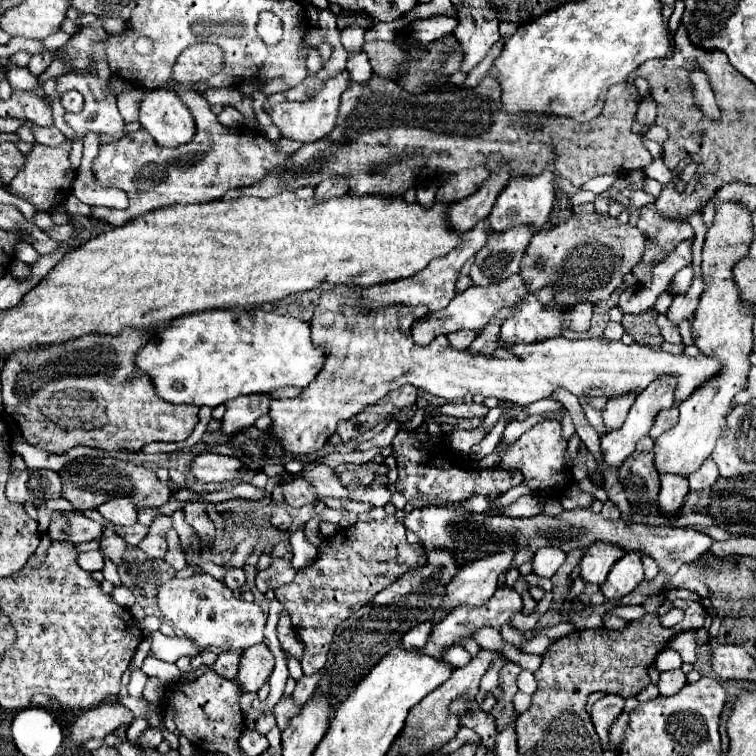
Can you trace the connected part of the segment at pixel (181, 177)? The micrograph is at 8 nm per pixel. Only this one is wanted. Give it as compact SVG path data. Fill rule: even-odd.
M199 42L185 48L179 54L177 64L173 68L173 80L177 82L175 92L193 112L197 126L197 132L189 144L177 148L161 148L155 144L149 132L139 130L99 148L99 154L93 160L95 178L103 186L113 186L123 190L129 196L129 206L125 210L109 210L105 214L97 214L97 218L109 222L111 226L123 226L145 212L165 208L171 204L197 204L197 202L219 200L229 190L257 184L261 178L265 178L275 168L279 168L279 164L285 164L289 154L281 152L265 134L255 130L251 132L231 130L221 126L217 122L217 116L211 112L209 102L191 88L193 84L217 74L223 66L221 62L223 62L223 52L219 46ZM149 166L153 166L155 172L159 170L155 176L161 174L161 180L147 178L143 174L143 170Z

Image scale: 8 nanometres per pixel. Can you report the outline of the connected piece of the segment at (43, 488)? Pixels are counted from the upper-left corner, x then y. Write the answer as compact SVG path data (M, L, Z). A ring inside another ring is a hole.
M13 470L7 482L7 498L11 502L33 500L41 504L49 498L61 496L61 480L55 470Z

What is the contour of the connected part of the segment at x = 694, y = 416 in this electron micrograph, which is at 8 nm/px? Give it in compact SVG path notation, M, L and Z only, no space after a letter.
M711 198L715 202L715 220L713 226L707 230L707 238L703 244L703 272L705 272L705 280L707 280L707 288L701 294L701 302L699 308L695 310L695 316L691 318L691 336L695 340L695 344L699 346L703 356L713 356L717 360L721 360L721 372L717 376L713 376L713 380L709 380L709 384L701 384L701 388L697 388L697 392L693 392L693 396L689 396L689 400L683 400L679 404L679 422L675 428L671 428L669 432L661 434L655 440L655 466L657 472L673 472L673 474L681 474L681 476L689 476L693 474L705 458L711 456L711 450L717 442L717 438L721 436L721 432L725 430L725 416L733 410L733 398L737 392L741 392L747 384L747 374L751 368L749 362L749 354L753 350L753 308L749 308L749 304L745 304L741 300L741 292L737 292L737 286L733 284L733 266L737 264L739 258L749 254L749 246L753 242L753 218L749 208L745 208L743 204L717 204L717 198Z

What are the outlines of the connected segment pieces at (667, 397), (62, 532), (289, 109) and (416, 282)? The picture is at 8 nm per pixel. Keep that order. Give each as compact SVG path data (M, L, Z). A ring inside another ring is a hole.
M665 376L665 380L657 380L657 384L649 384L649 388L645 388L645 392L641 392L641 396L637 396L635 404L631 406L625 424L619 430L613 430L605 436L601 436L601 450L605 456L605 462L609 466L619 466L637 446L637 442L645 436L649 436L659 412L669 410L673 406L673 380L669 380L669 376Z
M53 512L51 524L47 530L51 540L71 540L75 544L99 540L101 538L101 524L87 518L81 512Z
M343 70L337 76L329 78L325 82L325 86L313 98L309 98L305 102L287 102L285 100L285 102L273 106L269 116L275 122L275 126L279 128L283 138L291 138L301 144L317 142L317 140L329 136L329 132L333 130L335 120L337 120L337 112L339 112L339 100L341 100L341 94L345 92L345 88L349 88L349 74Z
M479 222L469 232L465 232L465 242L463 244L459 244L457 248L453 248L443 258L433 258L429 262L429 266L425 270L421 270L417 276L401 278L401 280L395 280L395 282L387 282L387 284L379 284L379 286L367 288L365 296L361 300L369 308L379 308L379 306L389 306L389 304L407 304L407 306L419 306L419 304L423 304L423 306L429 308L429 312L443 310L455 298L455 282L457 282L457 276L459 276L463 264L471 256L475 256L475 252L481 250L485 242L487 242L487 224Z

